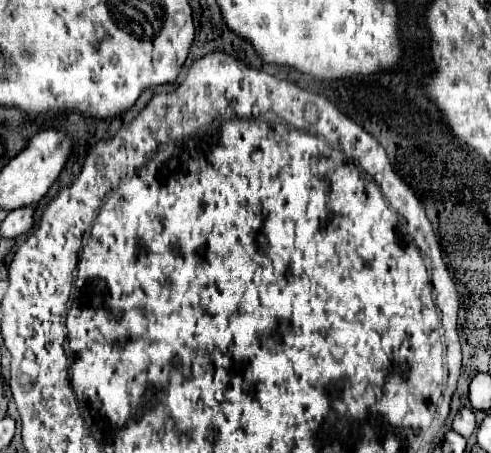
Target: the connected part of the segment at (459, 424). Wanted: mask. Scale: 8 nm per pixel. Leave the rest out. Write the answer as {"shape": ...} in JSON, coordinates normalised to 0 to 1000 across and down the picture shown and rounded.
{"shape":[[[935,903],[935,912],[923,925],[923,951],[943,960],[943,965],[959,965],[959,956],[967,951],[967,916],[959,903]]]}

